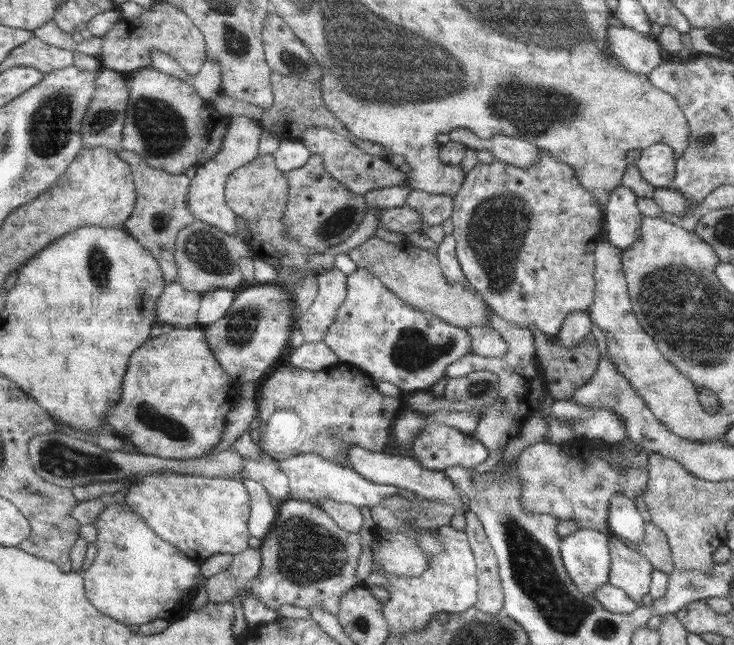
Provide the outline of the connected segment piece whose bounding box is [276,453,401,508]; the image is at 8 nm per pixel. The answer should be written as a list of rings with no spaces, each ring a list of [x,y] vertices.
[[[318,453],[299,454],[288,459],[276,459],[276,461],[278,461],[278,467],[289,477],[289,498],[299,501],[308,501],[316,504],[318,499],[330,497],[334,501],[354,504],[358,508],[362,506],[372,508],[380,503],[382,499],[396,495],[401,489],[398,486],[370,482],[354,469],[328,461]]]

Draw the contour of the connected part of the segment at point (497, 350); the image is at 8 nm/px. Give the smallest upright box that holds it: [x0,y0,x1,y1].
[465,325,506,358]

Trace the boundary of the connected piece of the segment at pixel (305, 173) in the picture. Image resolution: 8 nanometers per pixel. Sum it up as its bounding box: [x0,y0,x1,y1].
[282,154,365,253]

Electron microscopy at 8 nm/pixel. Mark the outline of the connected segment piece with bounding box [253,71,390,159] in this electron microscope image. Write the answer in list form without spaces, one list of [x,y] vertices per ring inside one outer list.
[[[271,71],[271,85],[274,98],[273,106],[270,106],[256,118],[256,122],[253,123],[254,127],[259,128],[261,131],[271,133],[276,137],[299,141],[303,133],[306,133],[306,130],[309,130],[311,127],[321,127],[348,138],[352,143],[356,144],[362,152],[366,152],[365,154],[380,159],[389,158],[390,154],[384,147],[353,136],[346,129],[346,126],[327,110],[322,95],[322,89],[320,89],[319,85],[306,80],[294,80],[294,78],[285,77],[283,74],[274,71]]]

